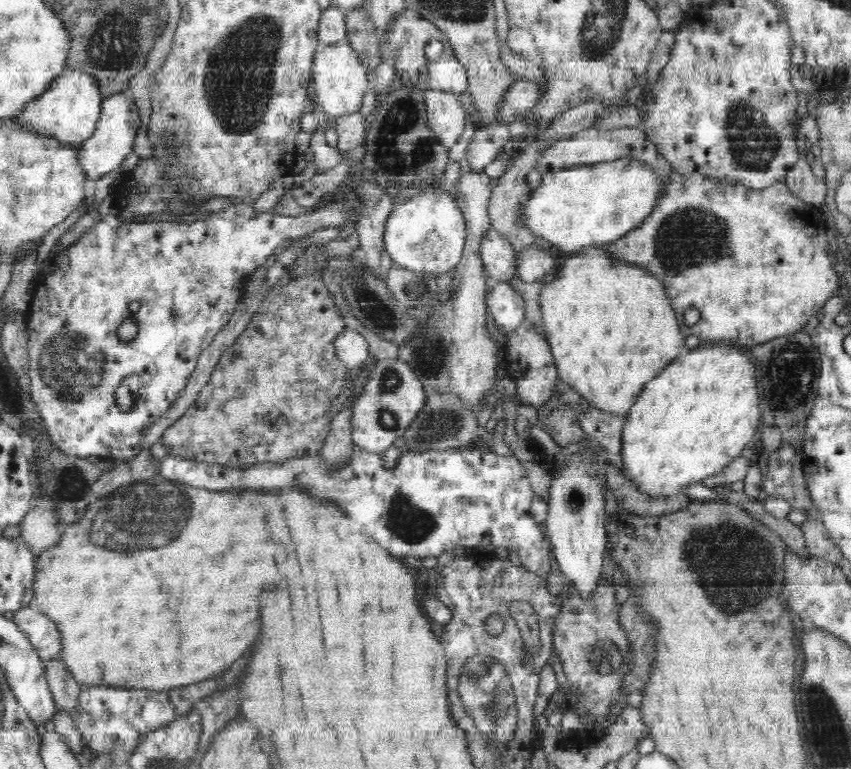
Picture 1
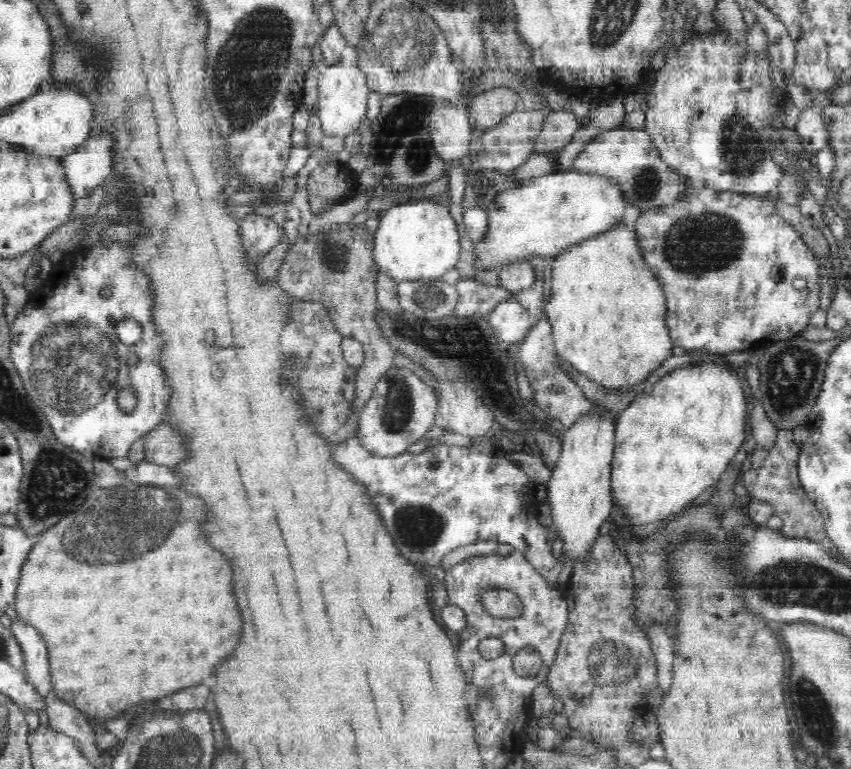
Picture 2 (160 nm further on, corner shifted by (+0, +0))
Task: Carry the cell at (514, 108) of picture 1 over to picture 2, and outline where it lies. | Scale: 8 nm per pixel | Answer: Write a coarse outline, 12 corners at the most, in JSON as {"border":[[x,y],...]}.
{"border":[[508,87],[474,96],[467,113],[478,130],[498,126],[521,109]]}

